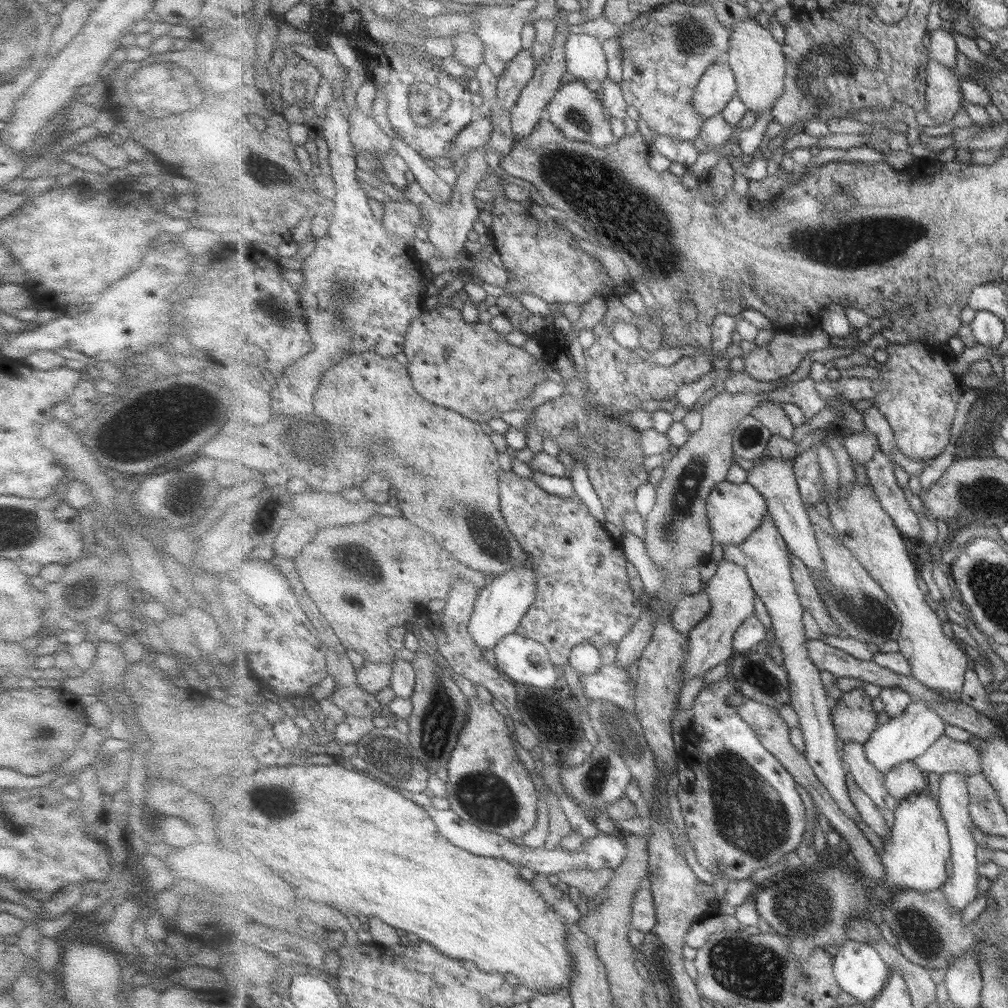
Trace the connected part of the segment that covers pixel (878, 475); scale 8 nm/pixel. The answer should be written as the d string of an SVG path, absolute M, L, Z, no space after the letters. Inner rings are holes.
M882 451L876 454L875 462L877 462L877 470L867 468L867 476L877 493L881 507L889 513L889 516L892 516L905 537L921 543L922 526L920 518L905 498L904 488L898 483L896 477L894 463Z

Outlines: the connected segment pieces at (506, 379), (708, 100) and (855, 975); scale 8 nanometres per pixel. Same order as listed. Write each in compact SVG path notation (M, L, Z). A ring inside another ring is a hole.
M459 305L423 310L420 317L412 320L407 331L404 353L414 387L425 400L478 423L500 419L505 412L520 410L535 386L548 380L535 356L509 344L491 324L465 320Z
M712 64L701 77L694 100L700 116L706 121L722 113L737 94L738 84L733 69L728 64Z
M848 939L833 959L841 990L859 1003L877 999L889 980L889 965L869 943Z

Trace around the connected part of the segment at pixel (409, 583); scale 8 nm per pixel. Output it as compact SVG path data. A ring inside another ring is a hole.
M377 514L363 524L348 525L345 528L347 530L343 536L337 536L331 528L323 528L315 542L309 542L295 558L295 566L310 598L331 623L339 640L348 650L362 654L367 661L394 664L399 652L389 644L389 630L393 626L403 626L408 620L413 621L419 612L417 606L427 606L433 599L447 600L453 585L462 578L472 580L479 590L488 585L485 573L473 570L457 560L432 534L418 528L403 516Z

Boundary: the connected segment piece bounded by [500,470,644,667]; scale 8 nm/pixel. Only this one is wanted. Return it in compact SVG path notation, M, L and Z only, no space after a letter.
M512 470L504 471L500 475L500 504L501 511L504 514L508 529L513 533L513 536L520 541L520 545L524 551L529 554L529 559L533 561L534 569L538 578L538 593L535 604L532 604L524 619L521 620L520 626L517 627L516 632L522 634L524 637L540 641L548 649L554 665L565 666L568 662L573 648L581 643L594 644L599 650L603 651L610 644L619 644L620 640L632 630L632 626L640 619L641 613L644 611L644 604L642 600L633 592L631 581L628 575L628 557L624 551L624 545L621 539L612 538L609 532L603 527L603 522L596 520L596 516L589 512L588 506L581 503L577 495L573 498L567 498L548 493L544 488L533 481L531 478L519 477Z

